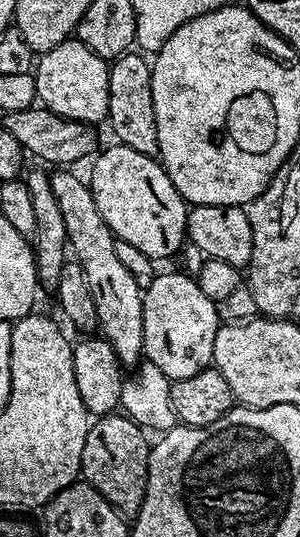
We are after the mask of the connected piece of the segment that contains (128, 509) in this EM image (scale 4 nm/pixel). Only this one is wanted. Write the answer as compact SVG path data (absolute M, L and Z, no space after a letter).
M114 413L94 418L89 425L87 441L83 441L80 478L90 483L115 510L120 511L125 517L136 516L138 509L143 505L143 497L147 489L151 443L150 440L145 440L145 435L143 428L135 420L130 419L128 414Z

